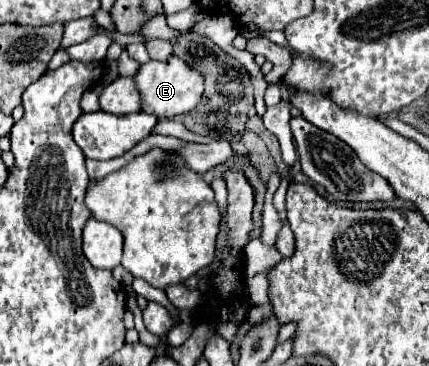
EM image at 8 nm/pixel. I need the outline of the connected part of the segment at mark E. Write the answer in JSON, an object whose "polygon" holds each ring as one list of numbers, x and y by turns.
{"polygon":[[170,55,170,59,166,61,148,61,140,65,134,75,134,83,142,95,142,111,168,119,192,111,200,103,204,91,202,75,196,69,186,67,186,63,176,55]]}

